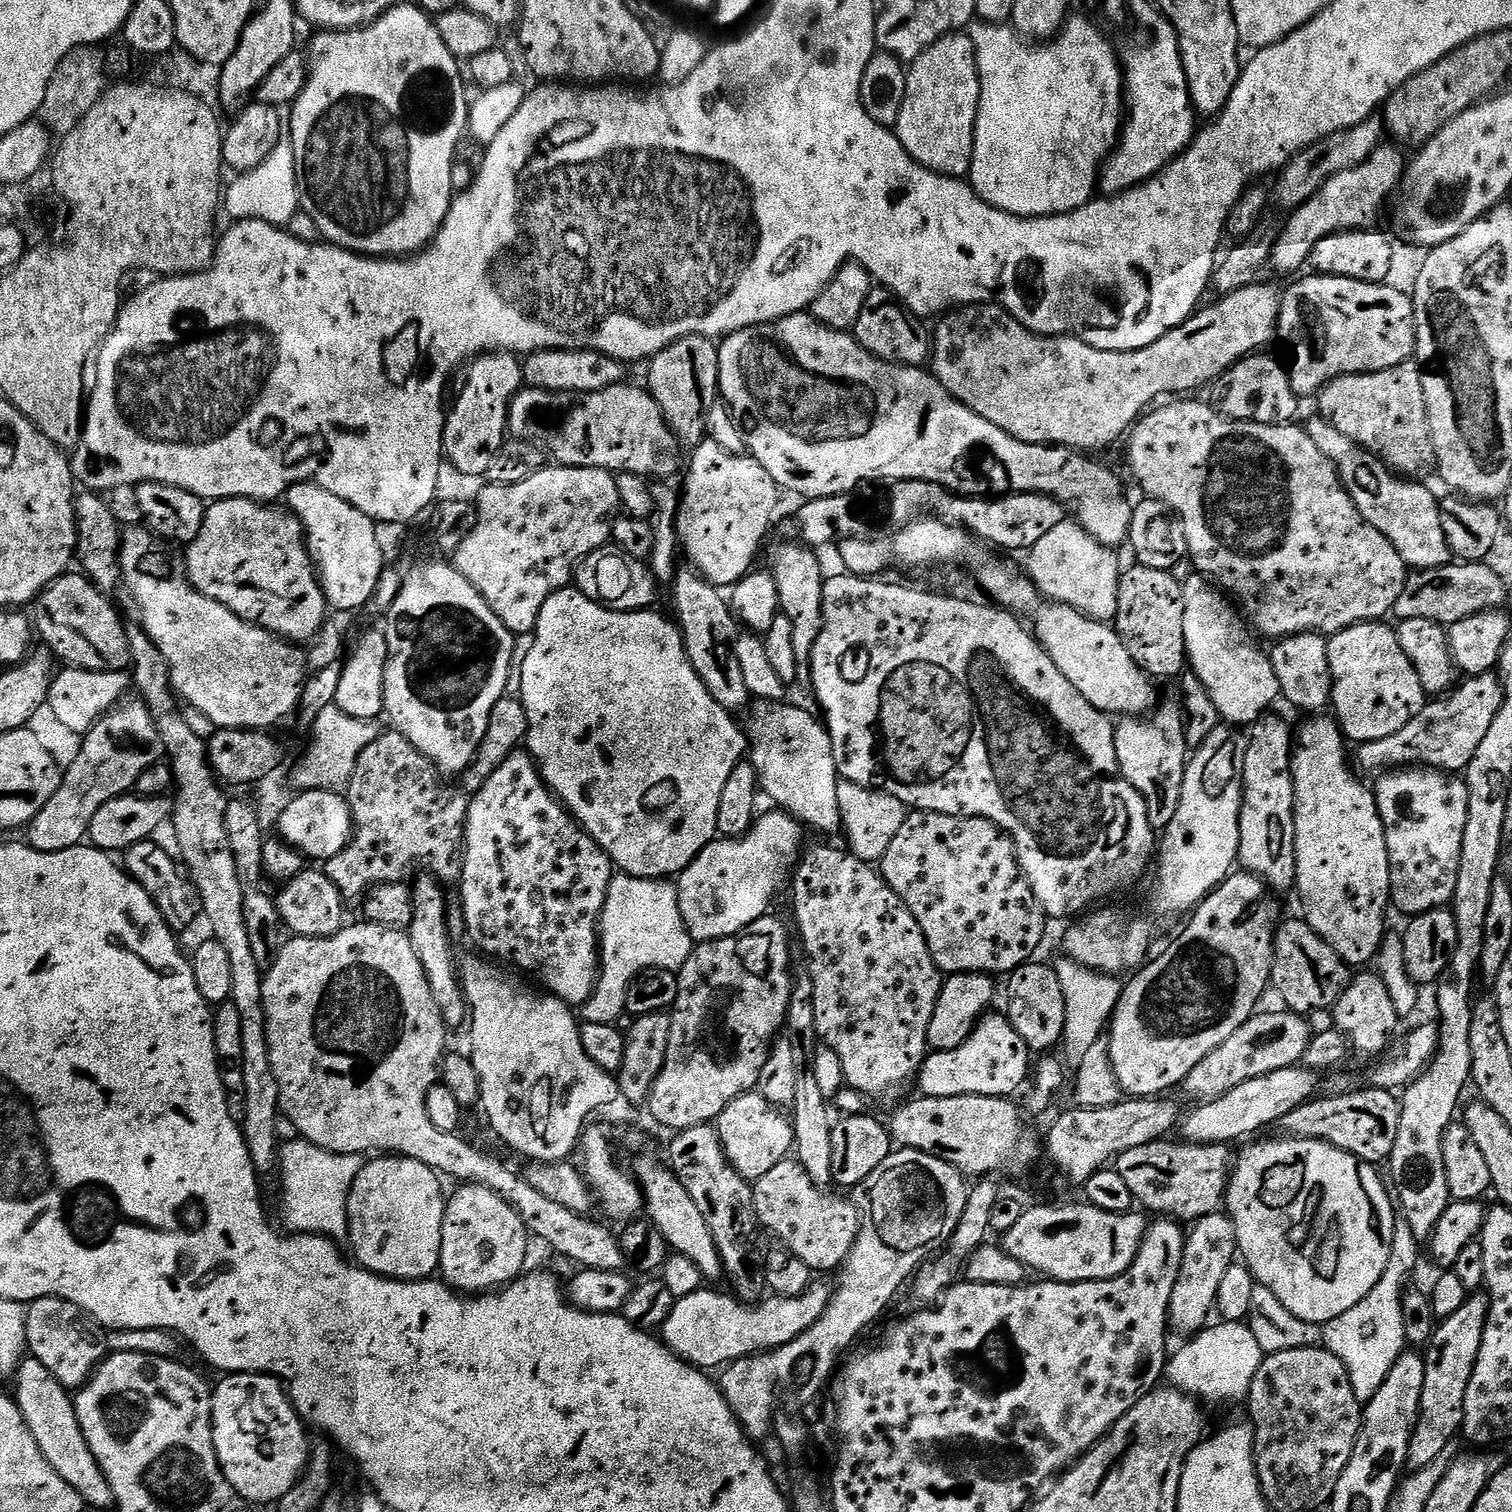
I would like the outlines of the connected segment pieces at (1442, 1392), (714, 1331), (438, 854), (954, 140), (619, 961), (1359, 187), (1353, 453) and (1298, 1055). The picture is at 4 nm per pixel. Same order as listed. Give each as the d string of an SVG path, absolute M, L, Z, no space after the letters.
M1472 1294L1465 1304L1454 1310L1454 1314L1443 1317L1435 1325L1435 1332L1432 1333L1424 1356L1426 1382L1422 1386L1420 1421L1412 1430L1408 1447L1409 1469L1419 1470L1434 1462L1434 1458L1438 1458L1442 1450L1449 1448L1453 1443L1451 1440L1461 1431L1464 1422L1466 1386L1470 1386L1470 1378L1476 1365L1478 1350L1482 1346L1482 1334L1487 1321L1487 1295Z
M809 1283L796 1296L786 1296L783 1294L772 1294L772 1297L761 1299L756 1303L741 1302L735 1295L724 1292L707 1292L701 1290L694 1294L686 1294L679 1297L673 1303L670 1314L664 1319L662 1325L662 1339L664 1345L670 1351L679 1356L693 1368L701 1370L723 1369L734 1360L740 1360L743 1356L754 1356L763 1354L769 1350L781 1348L784 1344L789 1344L791 1340L803 1334L807 1328L814 1326L826 1310L830 1302L833 1289L824 1284Z
M387 731L381 736L379 733L358 754L352 774L346 781L346 799L352 815L352 836L340 852L322 864L325 878L334 884L344 898L361 897L375 884L403 881L403 876L424 859L428 859L427 871L443 878L448 867L457 863L458 853L464 842L464 819L468 812L469 797L463 796L456 788L439 784L444 782L438 779L437 773L423 754L400 732Z
M957 30L934 41L925 52L920 53L917 60L911 61L907 73L906 94L894 125L896 137L902 142L902 146L906 146L910 158L914 158L917 164L926 166L939 176L967 177L974 154L974 126L980 97L980 75L976 69L971 35Z
M613 875L604 898L604 908L598 917L598 979L588 1001L582 1005L583 1019L587 1022L616 1024L619 1016L625 1015L624 995L633 976L644 969L678 970L688 961L693 947L694 941L688 935L678 906L675 883L664 878L643 880L640 876Z
M1381 146L1370 154L1365 164L1350 170L1342 170L1327 180L1315 196L1311 196L1300 208L1291 213L1292 216L1280 229L1276 245L1272 247L1271 271L1281 272L1288 276L1300 267L1308 264L1308 256L1314 246L1335 232L1368 230L1380 216L1380 211L1397 195L1401 187L1406 169L1406 156L1399 147Z
M1315 418L1306 424L1310 438L1334 462L1338 470L1344 489L1350 494L1354 506L1382 534L1386 534L1388 541L1402 554L1405 564L1409 569L1440 568L1453 559L1450 546L1446 542L1446 534L1442 530L1440 505L1438 496L1428 488L1423 488L1423 483L1412 478L1401 478L1393 474L1387 464L1368 452L1360 444L1355 444L1346 434L1323 418Z
M1257 1011L1246 1023L1238 1026L1222 1046L1210 1050L1210 1054L1206 1054L1206 1058L1202 1058L1183 1080L1185 1094L1193 1096L1196 1102L1217 1100L1222 1098L1222 1094L1234 1090L1234 1086L1250 1082L1250 1078L1262 1078L1262 1074L1270 1074L1274 1070L1297 1067L1303 1061L1306 1046L1314 1033L1301 1013L1279 1011Z

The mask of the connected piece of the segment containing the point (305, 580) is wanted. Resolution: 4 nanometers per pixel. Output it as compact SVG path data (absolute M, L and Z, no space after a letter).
M242 498L211 501L205 507L204 520L196 537L186 548L186 579L197 591L214 598L238 614L240 619L249 620L251 624L265 628L289 642L297 642L296 640L306 640L319 633L326 619L326 601L313 561L306 555L304 527L301 526L300 519L283 507L272 507L276 506Z

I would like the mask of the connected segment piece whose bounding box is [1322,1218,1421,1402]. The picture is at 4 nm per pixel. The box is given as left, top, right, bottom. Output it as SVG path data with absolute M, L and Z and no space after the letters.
M1397 1219L1390 1262L1386 1262L1386 1270L1378 1286L1374 1286L1374 1290L1370 1290L1370 1294L1366 1294L1358 1306L1350 1306L1346 1314L1338 1314L1338 1318L1323 1325L1323 1347L1329 1348L1344 1363L1350 1374L1350 1386L1354 1386L1354 1394L1361 1402L1378 1394L1382 1382L1386 1382L1386 1374L1390 1374L1394 1362L1398 1362L1406 1350L1402 1298L1409 1283L1408 1275L1420 1260L1420 1248L1421 1245L1414 1238L1414 1230L1410 1230L1410 1222Z

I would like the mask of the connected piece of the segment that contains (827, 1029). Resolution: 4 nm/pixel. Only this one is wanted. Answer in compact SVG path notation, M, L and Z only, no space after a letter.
M812 848L801 855L791 877L790 889L792 888L792 908L796 911L796 924L800 927L800 940L804 943L804 952L808 955L808 976L807 979L812 985L813 1026L819 1043L825 1048L834 1050L842 1062L844 1078L849 1089L859 1092L864 1098L874 1096L884 1098L885 1102L897 1105L904 1097L903 1094L910 1082L915 1079L919 1072L920 1065L927 1057L925 1047L904 1048L908 1040L914 1036L914 1022L926 1024L933 1016L934 1006L943 988L944 976L933 960L933 956L926 946L925 936L917 919L910 914L909 908L894 891L890 890L883 876L867 860L860 860L852 855L851 851L840 848Z

